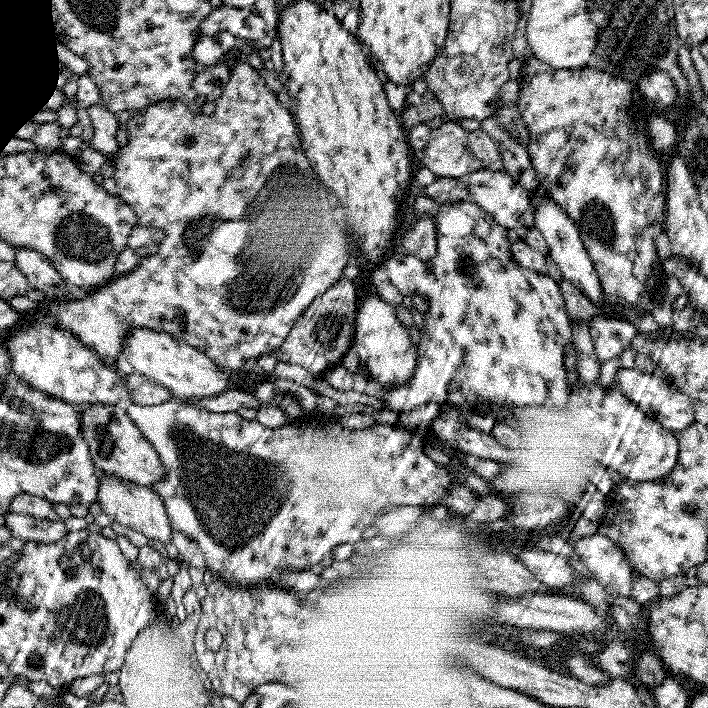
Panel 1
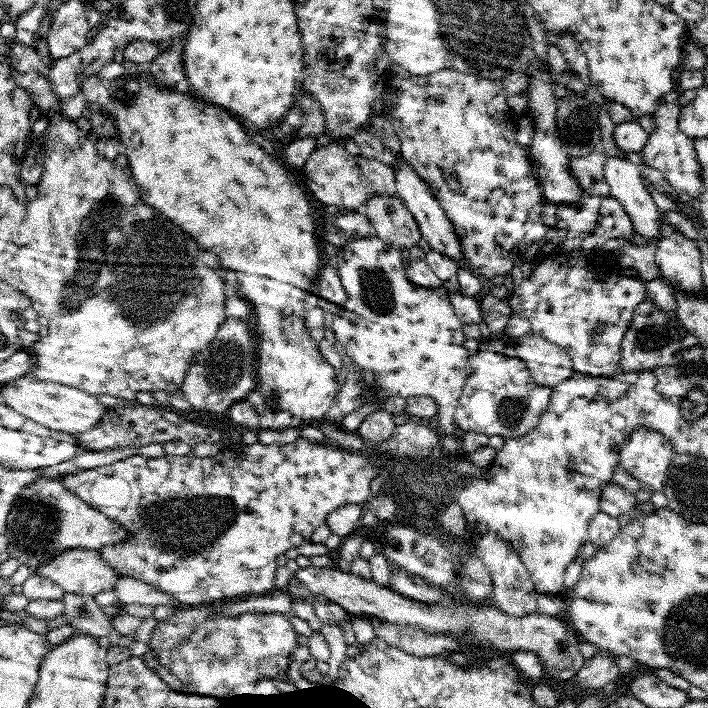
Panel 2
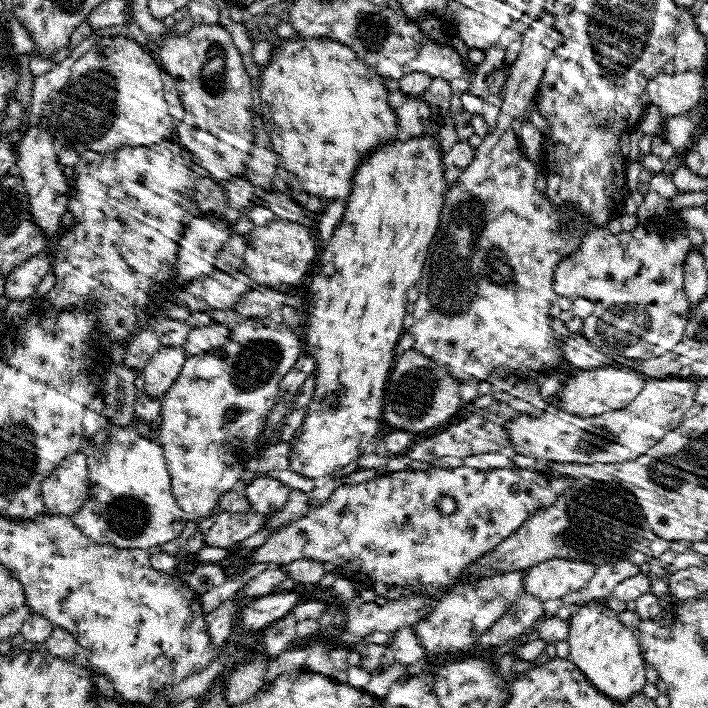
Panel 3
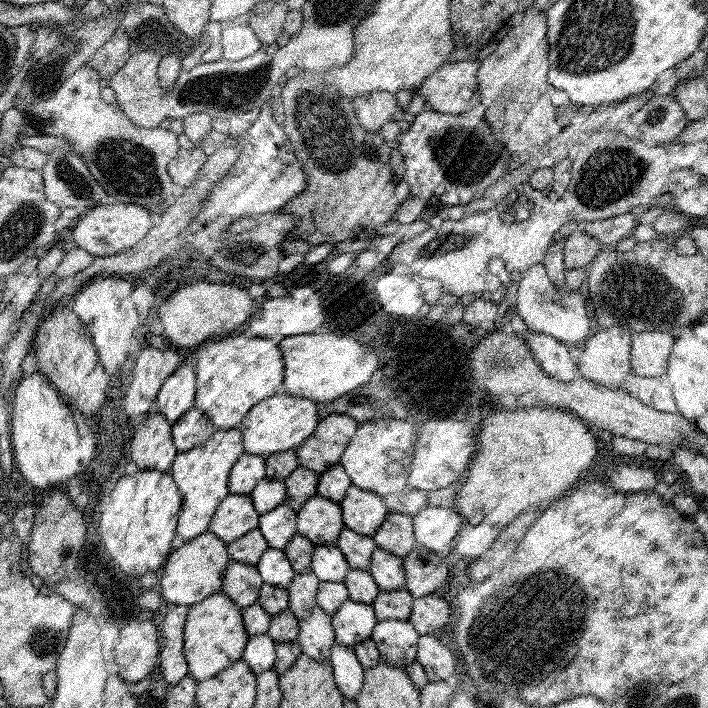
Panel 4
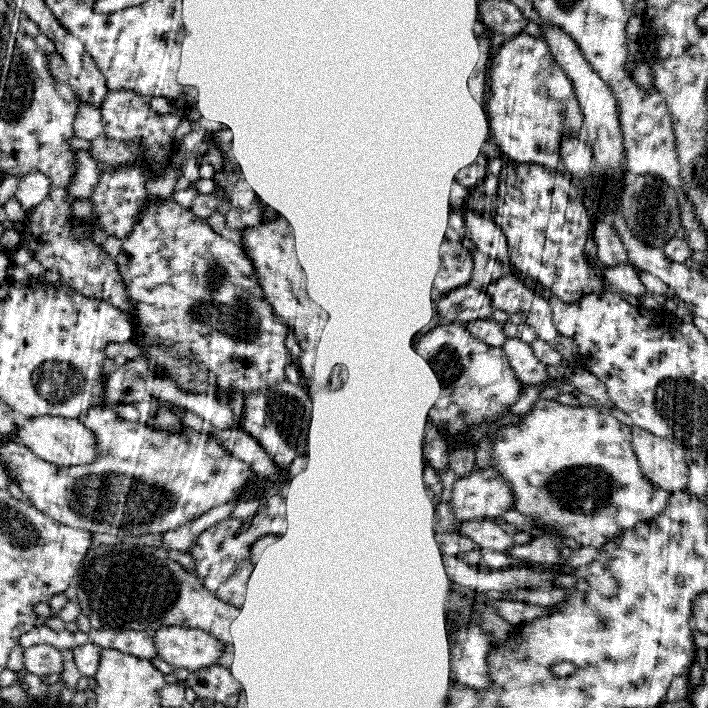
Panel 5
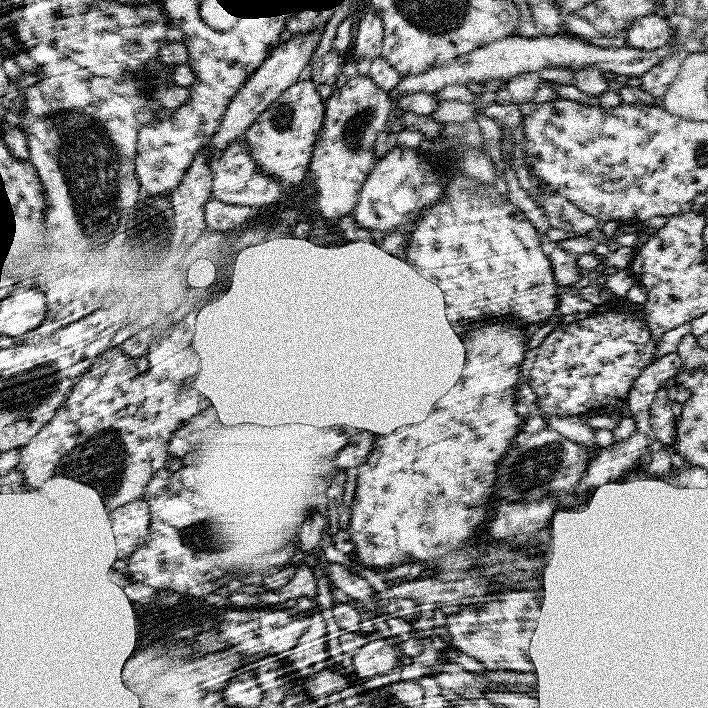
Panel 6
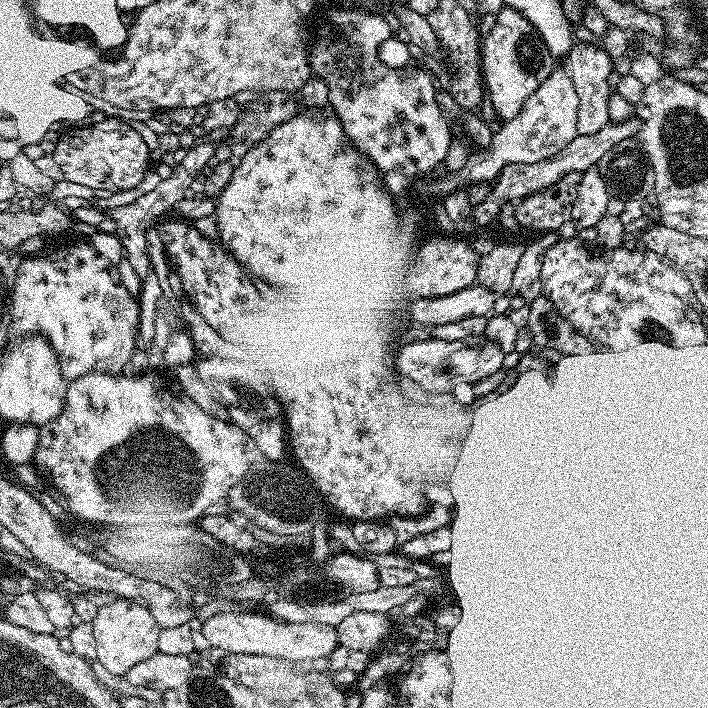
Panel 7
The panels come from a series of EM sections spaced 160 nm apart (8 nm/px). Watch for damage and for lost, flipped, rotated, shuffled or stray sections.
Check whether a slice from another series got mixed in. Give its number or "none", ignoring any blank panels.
4

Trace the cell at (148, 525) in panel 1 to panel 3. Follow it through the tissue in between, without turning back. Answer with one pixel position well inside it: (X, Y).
(554, 580)

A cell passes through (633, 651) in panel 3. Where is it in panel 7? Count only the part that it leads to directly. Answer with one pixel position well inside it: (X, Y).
(127, 632)

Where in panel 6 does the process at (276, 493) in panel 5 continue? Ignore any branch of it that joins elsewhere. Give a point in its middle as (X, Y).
(516, 636)

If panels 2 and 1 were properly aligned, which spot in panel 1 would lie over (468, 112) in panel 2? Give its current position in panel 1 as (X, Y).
(601, 103)

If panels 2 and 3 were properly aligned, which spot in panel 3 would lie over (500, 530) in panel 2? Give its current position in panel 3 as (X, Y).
(163, 621)

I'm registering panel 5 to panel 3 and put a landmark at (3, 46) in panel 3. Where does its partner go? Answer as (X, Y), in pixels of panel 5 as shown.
(639, 35)

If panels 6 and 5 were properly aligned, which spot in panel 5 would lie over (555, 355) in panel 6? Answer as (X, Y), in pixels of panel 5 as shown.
(246, 287)

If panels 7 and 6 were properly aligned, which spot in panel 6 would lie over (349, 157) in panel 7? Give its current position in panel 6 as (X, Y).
(449, 236)

